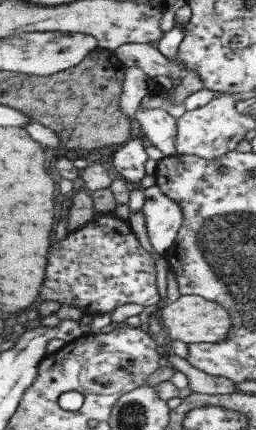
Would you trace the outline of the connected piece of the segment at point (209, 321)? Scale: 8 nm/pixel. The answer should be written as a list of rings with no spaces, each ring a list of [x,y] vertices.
[[[180,295],[173,303],[166,301],[159,307],[157,316],[171,340],[184,344],[211,344],[224,340],[230,328],[230,319],[224,308],[195,295]]]

